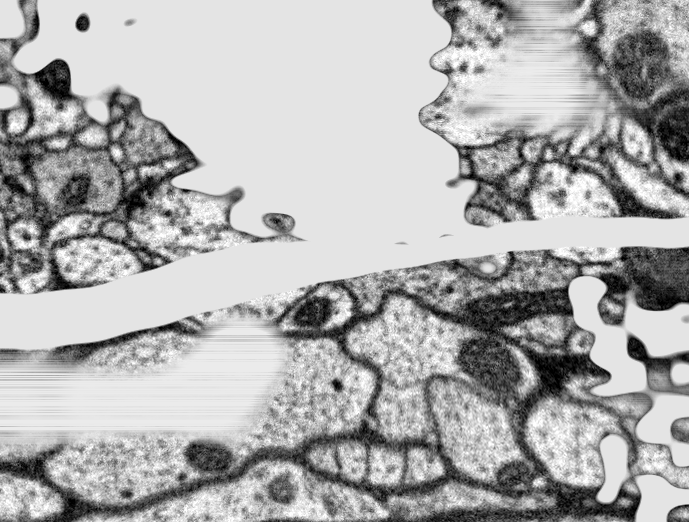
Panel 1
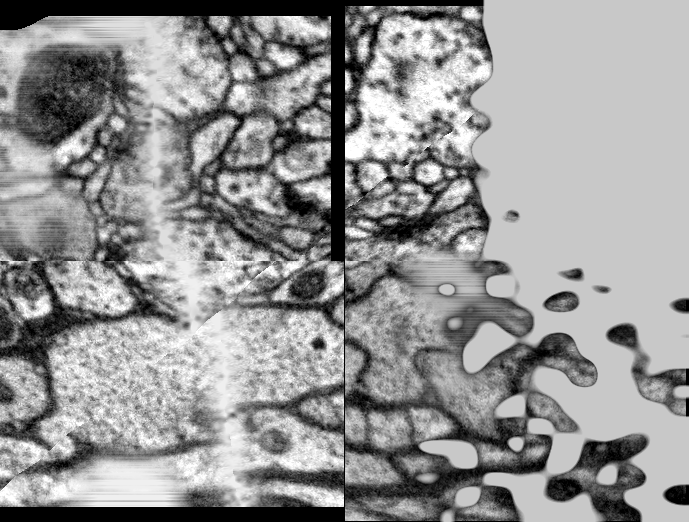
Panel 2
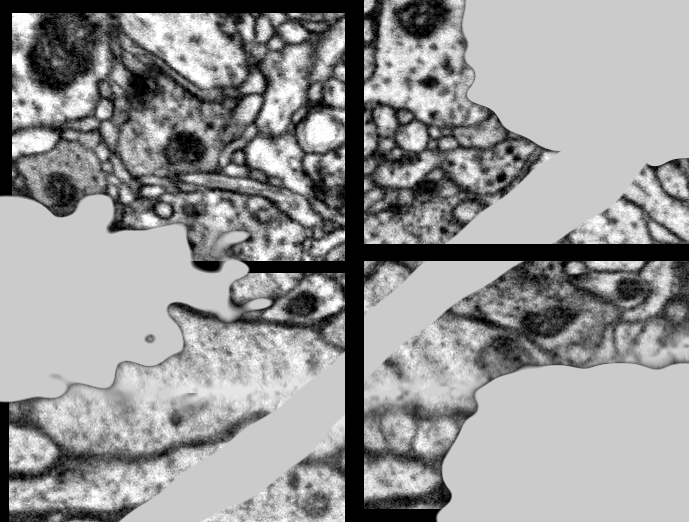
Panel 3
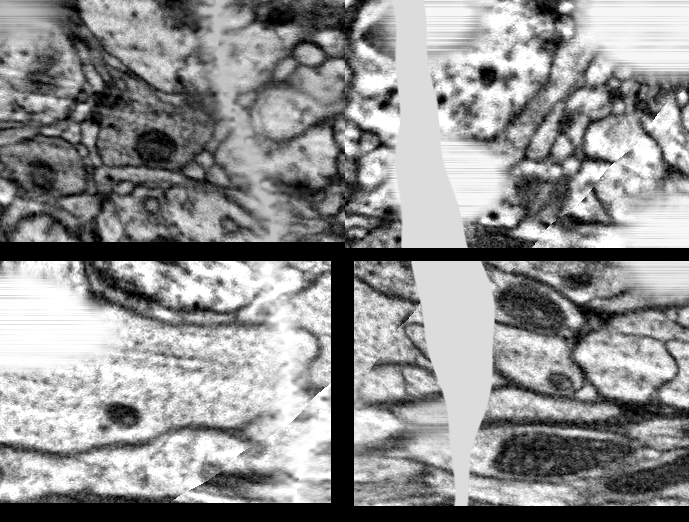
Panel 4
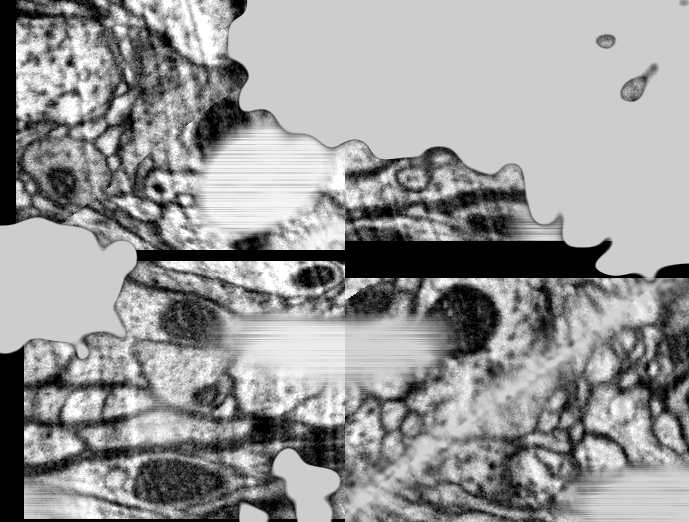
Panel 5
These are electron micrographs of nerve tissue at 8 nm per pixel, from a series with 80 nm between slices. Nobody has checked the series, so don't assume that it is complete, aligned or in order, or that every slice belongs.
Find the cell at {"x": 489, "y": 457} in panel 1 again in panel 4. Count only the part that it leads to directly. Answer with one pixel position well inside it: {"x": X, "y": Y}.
{"x": 539, "y": 363}

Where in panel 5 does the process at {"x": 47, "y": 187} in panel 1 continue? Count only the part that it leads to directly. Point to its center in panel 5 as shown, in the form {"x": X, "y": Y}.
{"x": 70, "y": 173}

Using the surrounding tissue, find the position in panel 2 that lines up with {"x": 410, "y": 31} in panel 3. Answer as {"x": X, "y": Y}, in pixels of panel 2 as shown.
{"x": 396, "y": 85}

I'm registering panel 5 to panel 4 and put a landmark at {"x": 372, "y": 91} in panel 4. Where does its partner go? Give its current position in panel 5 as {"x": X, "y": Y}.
{"x": 415, "y": 383}

